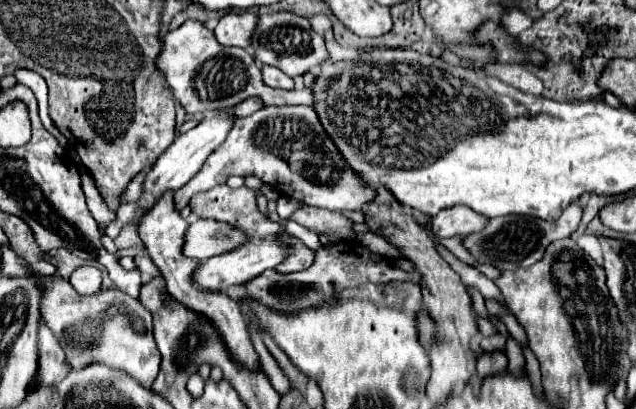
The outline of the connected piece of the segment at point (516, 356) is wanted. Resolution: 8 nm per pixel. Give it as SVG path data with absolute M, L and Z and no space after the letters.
M513 337L507 339L507 357L509 357L509 371L513 375L519 375L525 371L525 355L523 349L517 345Z

